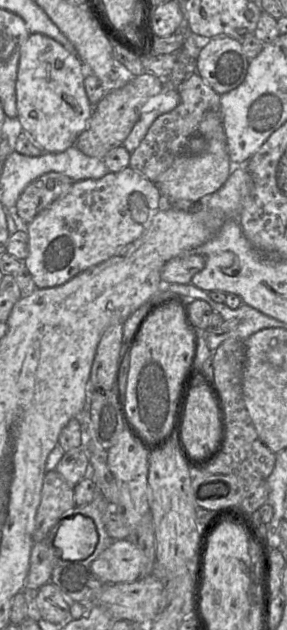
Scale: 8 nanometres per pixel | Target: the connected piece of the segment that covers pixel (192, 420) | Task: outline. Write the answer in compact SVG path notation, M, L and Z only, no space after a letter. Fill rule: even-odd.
M204 384L194 386L189 394L182 423L182 438L195 460L212 455L222 437L218 406Z

